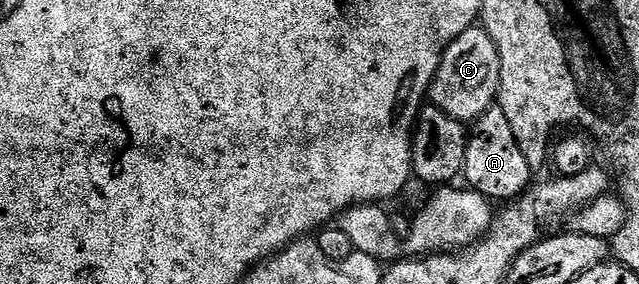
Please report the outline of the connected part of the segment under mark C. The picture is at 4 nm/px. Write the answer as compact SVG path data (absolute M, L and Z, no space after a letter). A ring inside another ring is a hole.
M471 28L463 32L445 49L441 58L439 86L441 82L442 114L449 115L454 122L476 123L488 113L498 101L501 92L501 56L497 52L494 35L484 28Z

